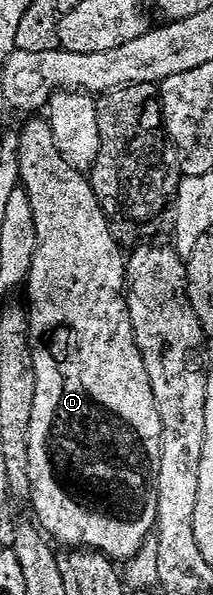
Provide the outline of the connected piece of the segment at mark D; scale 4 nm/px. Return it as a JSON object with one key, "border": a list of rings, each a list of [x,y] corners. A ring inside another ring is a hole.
{"border":[[[32,115],[29,117],[32,118],[30,118],[24,126],[19,126],[18,129],[20,134],[20,142],[18,143],[18,167],[20,168],[20,185],[28,193],[28,198],[30,199],[30,211],[34,211],[34,231],[36,232],[34,259],[28,268],[28,279],[26,282],[26,290],[28,289],[28,301],[26,300],[26,308],[28,310],[28,342],[32,348],[32,358],[34,359],[34,404],[33,410],[30,413],[30,435],[28,436],[28,474],[30,475],[31,489],[30,504],[32,504],[33,511],[36,512],[36,518],[34,518],[35,524],[39,526],[53,542],[61,541],[61,543],[64,544],[64,547],[95,549],[97,553],[104,553],[107,557],[113,559],[127,559],[133,557],[133,555],[144,546],[146,538],[153,532],[156,524],[156,476],[158,475],[158,459],[160,458],[160,452],[162,451],[162,419],[158,419],[158,403],[154,403],[154,391],[150,391],[150,375],[146,375],[146,363],[142,363],[142,355],[136,346],[136,336],[132,334],[132,324],[128,318],[128,306],[125,298],[122,296],[122,290],[126,285],[126,257],[122,252],[122,246],[112,238],[112,232],[108,226],[106,215],[102,211],[102,207],[98,203],[98,199],[92,190],[91,180],[89,180],[81,170],[70,167],[70,163],[66,163],[66,159],[62,159],[58,147],[54,147],[54,135],[50,131],[47,120],[40,115]]]}

